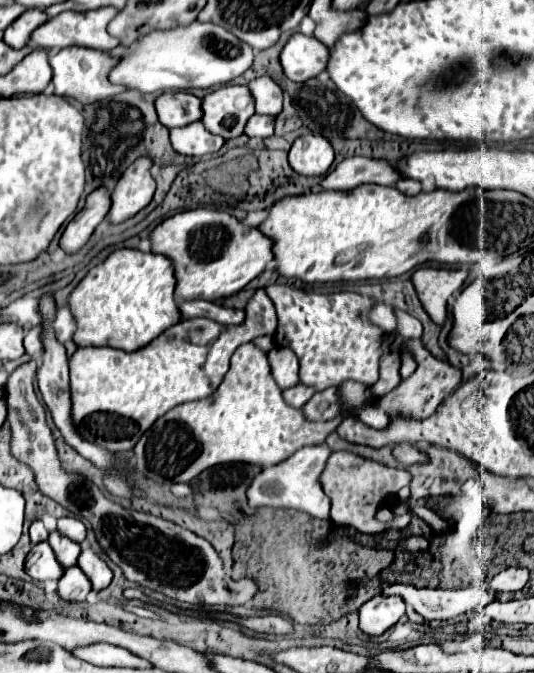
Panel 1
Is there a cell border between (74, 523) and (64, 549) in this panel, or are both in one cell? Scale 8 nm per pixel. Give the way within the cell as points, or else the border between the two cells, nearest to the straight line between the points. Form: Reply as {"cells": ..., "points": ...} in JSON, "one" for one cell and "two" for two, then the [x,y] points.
{"cells":"two","points":[[54,529],[57,532],[59,532],[59,534],[62,534],[63,536],[66,536],[68,539],[73,540],[73,542],[83,544]]}

